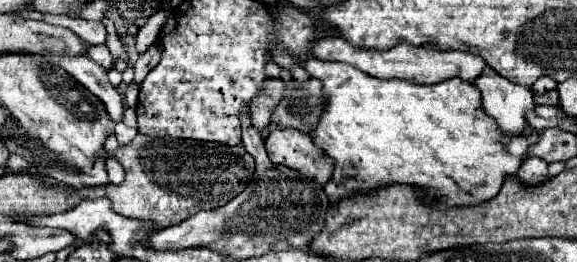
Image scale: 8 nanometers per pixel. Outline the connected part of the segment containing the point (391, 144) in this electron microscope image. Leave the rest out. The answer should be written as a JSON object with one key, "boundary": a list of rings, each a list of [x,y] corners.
{"boundary":[[[308,57],[304,69],[310,77],[324,83],[326,107],[318,127],[312,131],[314,143],[324,149],[334,161],[334,183],[340,183],[350,191],[370,191],[380,185],[404,183],[420,191],[422,201],[448,207],[472,207],[498,195],[506,177],[518,173],[518,165],[528,157],[530,145],[538,141],[538,131],[526,125],[526,133],[502,141],[496,121],[482,109],[482,95],[476,85],[460,79],[446,79],[438,85],[414,85],[408,81],[382,81],[360,73],[346,63],[330,63]]]}

